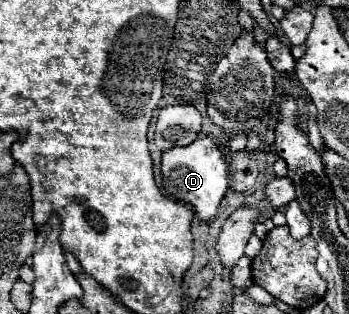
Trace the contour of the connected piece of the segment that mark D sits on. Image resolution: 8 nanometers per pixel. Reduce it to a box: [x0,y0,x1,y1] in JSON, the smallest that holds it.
[161,135,229,221]

